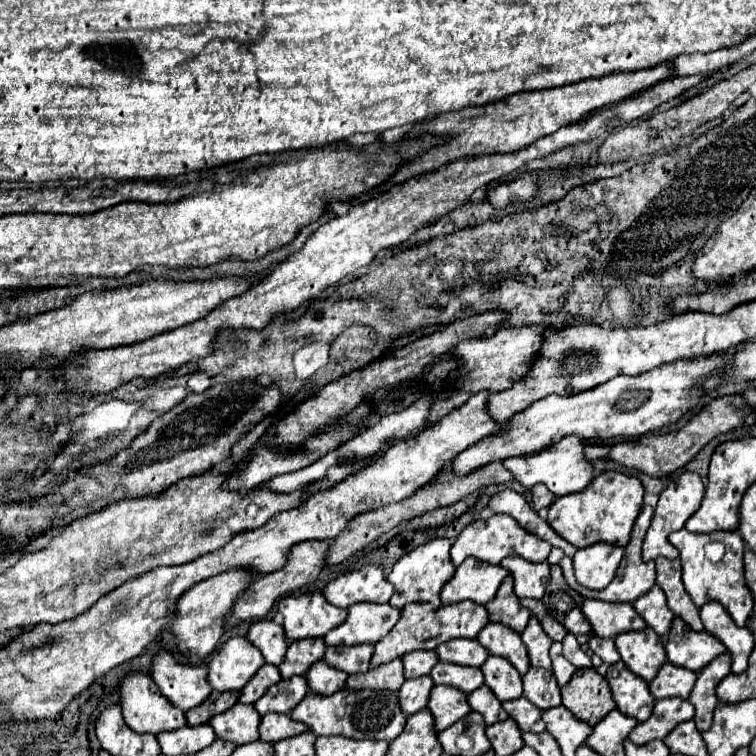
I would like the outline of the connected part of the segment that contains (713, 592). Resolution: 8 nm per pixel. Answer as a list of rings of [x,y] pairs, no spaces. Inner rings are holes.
[[[680,529],[674,531],[670,537],[670,543],[680,551],[680,561],[682,561],[682,581],[684,587],[688,591],[688,595],[692,597],[694,605],[702,607],[704,603],[710,601],[718,601],[724,605],[724,609],[732,615],[732,619],[736,621],[736,625],[744,627],[752,607],[754,607],[754,599],[750,589],[746,587],[744,581],[744,563],[742,563],[742,555],[744,555],[744,541],[740,531],[714,531],[714,533],[690,533],[688,529]],[[708,541],[722,541],[726,545],[726,555],[720,563],[712,563],[704,557],[704,545]]]

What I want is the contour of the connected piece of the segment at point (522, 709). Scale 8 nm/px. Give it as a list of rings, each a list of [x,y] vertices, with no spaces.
[[[520,697],[514,701],[504,701],[502,707],[518,723],[520,731],[542,733],[546,729],[544,721],[542,721],[542,711],[536,705],[532,705],[528,699]]]

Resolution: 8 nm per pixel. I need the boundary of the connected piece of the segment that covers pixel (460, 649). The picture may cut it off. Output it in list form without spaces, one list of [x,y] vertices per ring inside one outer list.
[[[450,639],[444,645],[436,647],[440,661],[480,667],[488,659],[488,649],[482,647],[476,639]]]

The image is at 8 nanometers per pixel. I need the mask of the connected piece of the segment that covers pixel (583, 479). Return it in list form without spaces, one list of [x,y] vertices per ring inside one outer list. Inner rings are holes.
[[[574,435],[564,437],[560,443],[548,447],[540,453],[524,455],[524,457],[510,457],[504,461],[504,465],[506,465],[506,469],[510,469],[514,473],[516,481],[522,483],[524,487],[544,483],[556,497],[582,491],[594,479],[594,465],[584,455],[584,443]]]

